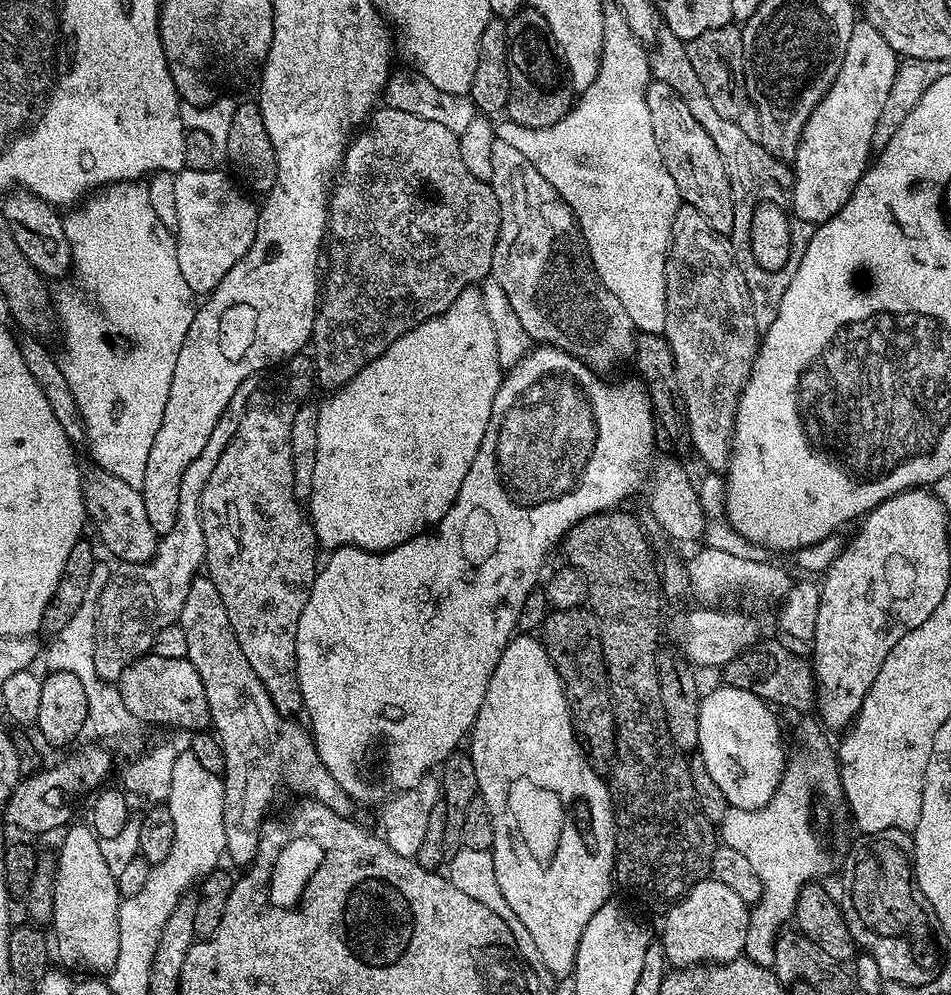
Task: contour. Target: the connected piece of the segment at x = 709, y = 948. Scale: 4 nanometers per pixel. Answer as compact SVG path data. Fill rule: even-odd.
M711 878L700 880L669 908L672 909L664 920L662 943L664 959L673 969L688 968L692 964L727 964L729 960L741 959L746 946L750 908L742 902L742 898L738 898L738 894L734 894L734 890Z

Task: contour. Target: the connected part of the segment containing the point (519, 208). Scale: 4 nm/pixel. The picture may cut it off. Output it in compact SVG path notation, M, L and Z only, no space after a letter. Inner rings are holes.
M496 139L491 162L490 183L500 207L500 233L494 246L491 279L496 280L502 290L506 290L510 306L514 306L514 314L518 314L529 341L549 348L561 348L578 357L593 372L608 374L604 372L618 367L627 356L629 359L635 353L638 333L622 302L618 302L618 298L614 298L614 294L602 286L588 257L588 247L576 216L570 206L566 206L558 190L554 190L554 186L550 186L550 182L546 182L538 170L534 170L530 158L522 158L522 153L514 150L514 146Z

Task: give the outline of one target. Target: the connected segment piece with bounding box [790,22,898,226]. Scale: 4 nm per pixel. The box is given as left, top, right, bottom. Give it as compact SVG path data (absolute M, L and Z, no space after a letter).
M861 23L857 31L850 34L850 46L846 46L846 58L842 58L842 66L838 70L838 78L830 86L830 90L814 106L814 112L804 127L804 136L798 142L798 150L794 161L794 175L791 177L792 204L790 212L793 217L805 220L811 226L825 224L850 198L856 183L864 177L870 164L872 151L872 135L874 122L878 122L878 114L882 114L882 106L886 103L886 94L890 94L890 86L894 86L894 74L898 63L898 53L870 26Z

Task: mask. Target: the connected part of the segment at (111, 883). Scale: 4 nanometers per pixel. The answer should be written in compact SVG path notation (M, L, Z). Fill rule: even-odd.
M76 823L67 825L60 856L55 857L56 881L50 921L50 929L56 935L54 956L65 964L63 967L69 973L84 972L80 974L100 978L111 972L114 962L118 962L118 914L122 897L116 876L110 866L106 866L106 858L102 858L100 837L87 823Z

